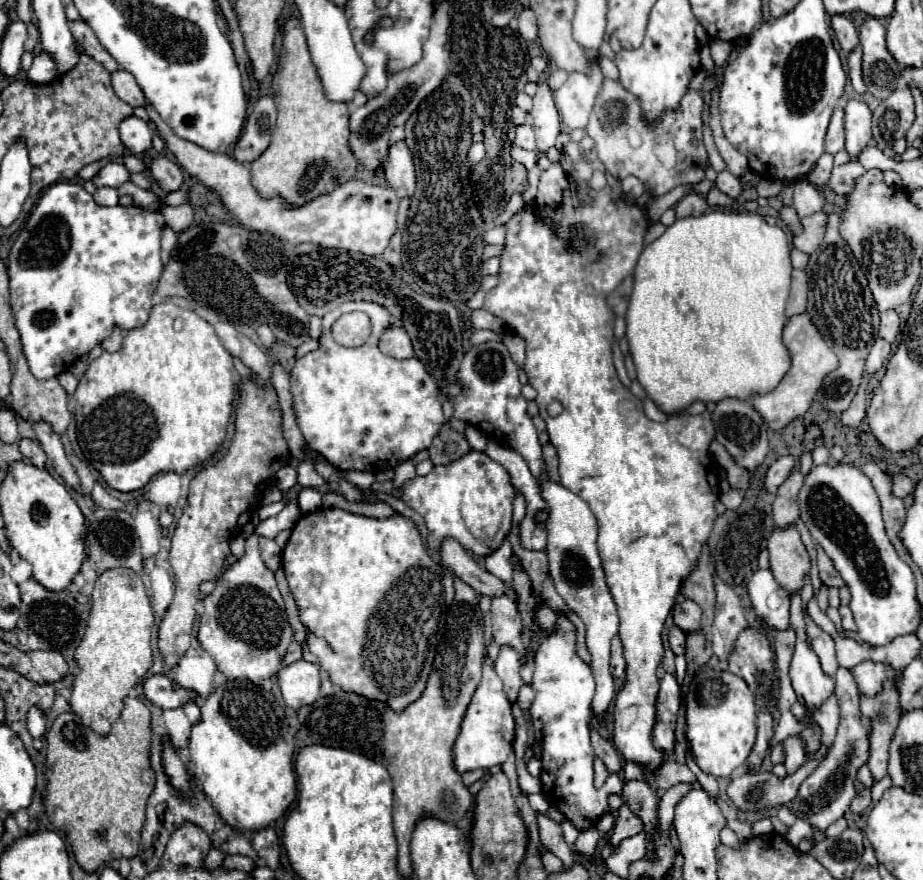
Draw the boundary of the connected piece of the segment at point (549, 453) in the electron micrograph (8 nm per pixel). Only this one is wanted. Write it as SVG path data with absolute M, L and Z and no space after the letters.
M548 443L544 445L544 459L548 463L548 475L552 475L554 481L558 481L558 455L556 455L556 449Z

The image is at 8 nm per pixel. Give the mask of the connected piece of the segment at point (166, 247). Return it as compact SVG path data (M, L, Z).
M164 227L164 233L162 233L162 261L164 263L170 259L170 251L174 249L176 239L178 239L176 233L170 227Z

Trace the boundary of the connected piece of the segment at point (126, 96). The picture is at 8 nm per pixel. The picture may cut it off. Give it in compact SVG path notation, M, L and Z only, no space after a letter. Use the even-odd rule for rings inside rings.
M118 69L118 71L110 73L110 75L112 75L114 93L116 93L122 101L126 101L126 103L132 105L132 107L144 107L144 105L146 105L146 97L144 97L142 89L138 87L138 83L136 83L136 79L134 79L132 73L128 73L128 71L124 71L124 69Z

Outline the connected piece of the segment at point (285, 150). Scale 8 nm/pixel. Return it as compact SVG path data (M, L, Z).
M290 17L284 23L284 39L278 73L272 79L272 97L278 109L276 131L272 133L270 147L266 153L250 165L252 185L266 199L284 195L288 203L304 203L316 199L324 191L346 183L356 175L358 159L354 157L348 137L350 105L326 99L318 71L310 59L308 43L300 19Z

